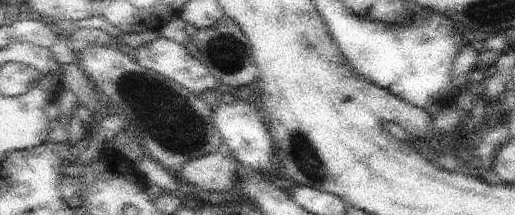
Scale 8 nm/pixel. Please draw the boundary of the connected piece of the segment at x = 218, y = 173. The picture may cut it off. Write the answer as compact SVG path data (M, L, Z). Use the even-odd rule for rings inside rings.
M214 152L185 162L177 176L206 192L226 192L236 186L238 165L239 161L232 154L224 156Z

